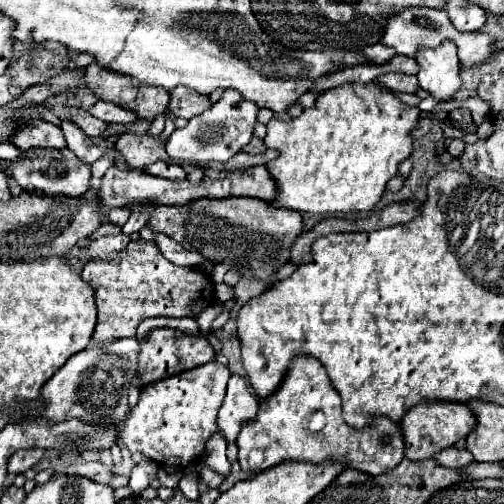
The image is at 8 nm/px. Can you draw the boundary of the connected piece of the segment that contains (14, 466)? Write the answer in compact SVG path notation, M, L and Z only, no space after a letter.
M20 449L20 451L16 451L10 457L10 461L8 461L8 473L12 473L12 475L24 473L26 469L34 467L42 457L44 457L42 449Z

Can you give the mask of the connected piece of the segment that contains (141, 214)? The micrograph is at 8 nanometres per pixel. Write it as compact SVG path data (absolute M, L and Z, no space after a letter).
M140 207L138 211L132 211L132 215L130 215L130 219L126 221L126 225L122 227L122 233L126 233L126 235L132 235L132 233L138 233L146 223L148 223L148 219L152 217L152 211L148 211L146 207Z

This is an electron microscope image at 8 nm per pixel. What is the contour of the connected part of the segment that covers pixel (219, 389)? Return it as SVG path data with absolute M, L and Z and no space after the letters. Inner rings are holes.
M210 361L186 373L146 385L140 393L138 405L128 413L122 427L122 443L128 451L144 453L162 463L188 467L204 453L206 441L218 431L216 415L222 405L230 369L222 363Z

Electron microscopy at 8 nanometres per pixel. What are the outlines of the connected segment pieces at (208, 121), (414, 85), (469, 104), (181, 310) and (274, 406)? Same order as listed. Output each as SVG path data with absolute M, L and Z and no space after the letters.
M224 91L218 103L214 103L204 113L192 117L184 129L176 129L168 143L166 151L172 159L180 161L220 161L226 163L236 153L242 151L244 145L250 143L256 115L260 107L256 103L250 103L238 95L238 91Z
M386 73L382 77L378 77L378 81L386 87L390 87L392 91L398 93L408 93L408 95L416 95L418 91L418 79L414 75L404 75L404 73Z
M472 97L472 99L468 99L468 101L454 101L454 109L456 107L466 107L466 109L470 109L470 113L472 113L472 117L474 117L474 123L484 123L486 119L488 119L488 115L490 115L490 109L488 109L488 103L486 101L480 101L478 97Z
M144 239L132 241L116 257L84 263L82 279L96 289L98 321L92 335L94 343L134 337L138 323L148 317L198 317L206 307L214 305L214 281L210 273L170 263L154 241Z
M298 355L290 361L278 389L258 401L256 419L242 425L236 445L240 449L238 463L246 471L250 469L250 449L264 449L264 461L258 469L268 469L290 459L322 463L332 457L346 463L346 467L354 467L368 475L382 475L404 459L404 435L398 421L370 417L370 425L362 429L344 423L340 395L330 385L322 363L312 355Z

